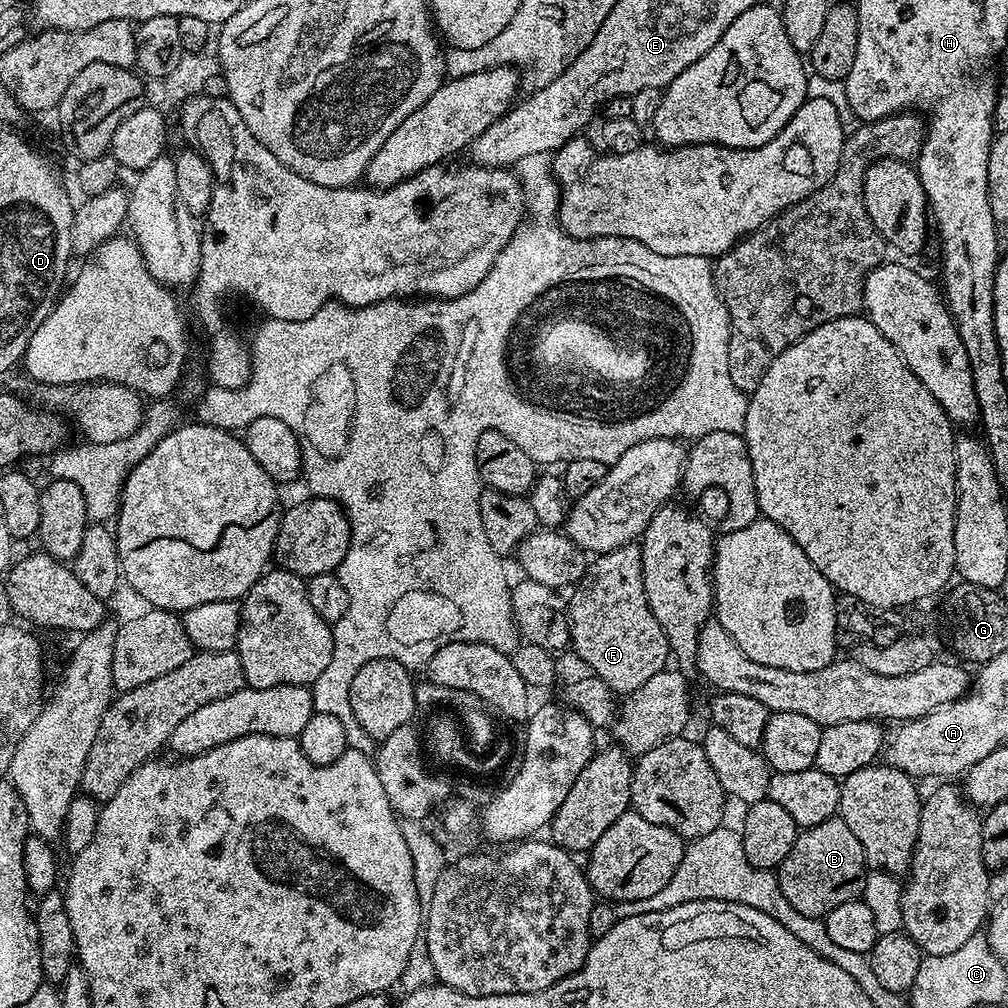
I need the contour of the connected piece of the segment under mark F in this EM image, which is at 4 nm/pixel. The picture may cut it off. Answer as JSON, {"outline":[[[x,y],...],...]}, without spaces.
{"outline":[[[639,543],[623,544],[613,552],[599,553],[589,563],[588,571],[580,579],[579,584],[571,589],[568,605],[568,625],[570,626],[571,651],[575,652],[583,662],[606,686],[616,694],[627,694],[638,690],[642,682],[650,682],[654,674],[665,671],[667,660],[670,660],[666,634],[662,634],[662,626],[658,626],[658,618],[650,610],[646,602],[644,575],[640,569]]]}

